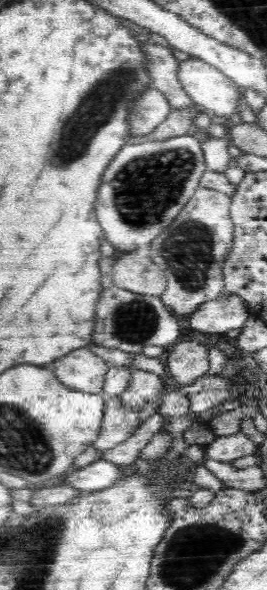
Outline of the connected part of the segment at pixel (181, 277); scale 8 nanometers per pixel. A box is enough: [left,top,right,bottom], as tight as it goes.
[148,186,234,315]

